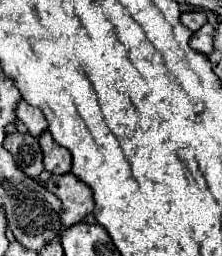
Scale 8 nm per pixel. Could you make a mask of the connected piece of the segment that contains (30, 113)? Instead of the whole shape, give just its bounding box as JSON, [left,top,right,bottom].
[17,100,47,138]

